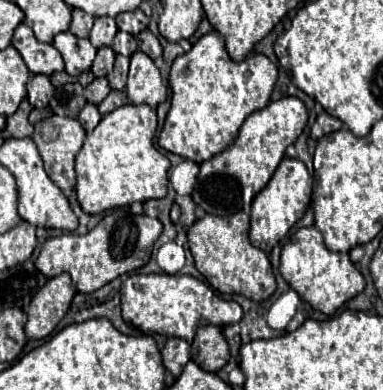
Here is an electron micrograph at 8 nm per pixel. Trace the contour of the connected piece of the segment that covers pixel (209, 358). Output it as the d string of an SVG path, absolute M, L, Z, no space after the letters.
M206 324L196 330L192 342L192 360L206 372L218 372L230 358L228 342L218 326Z

